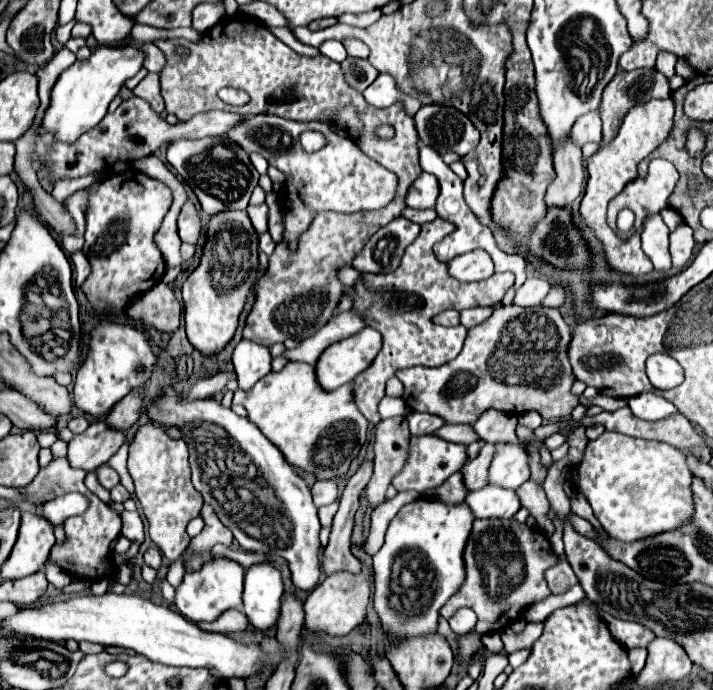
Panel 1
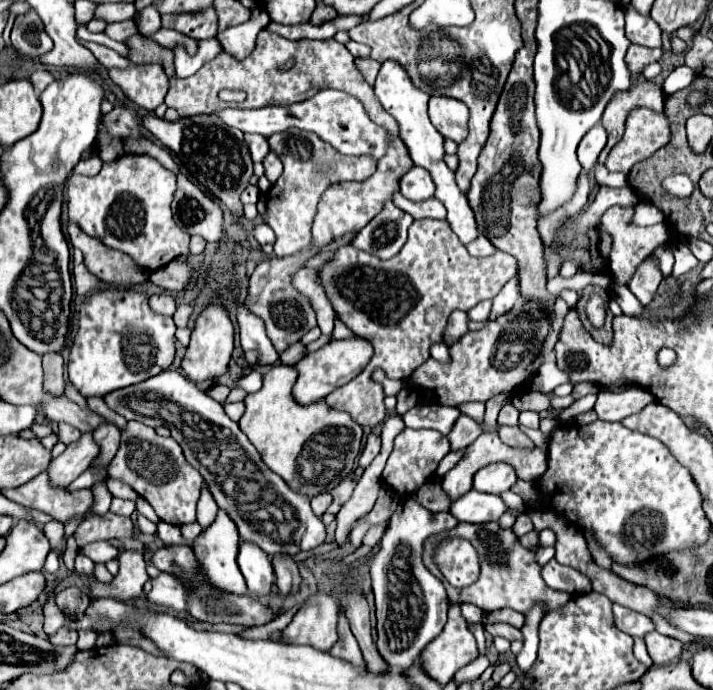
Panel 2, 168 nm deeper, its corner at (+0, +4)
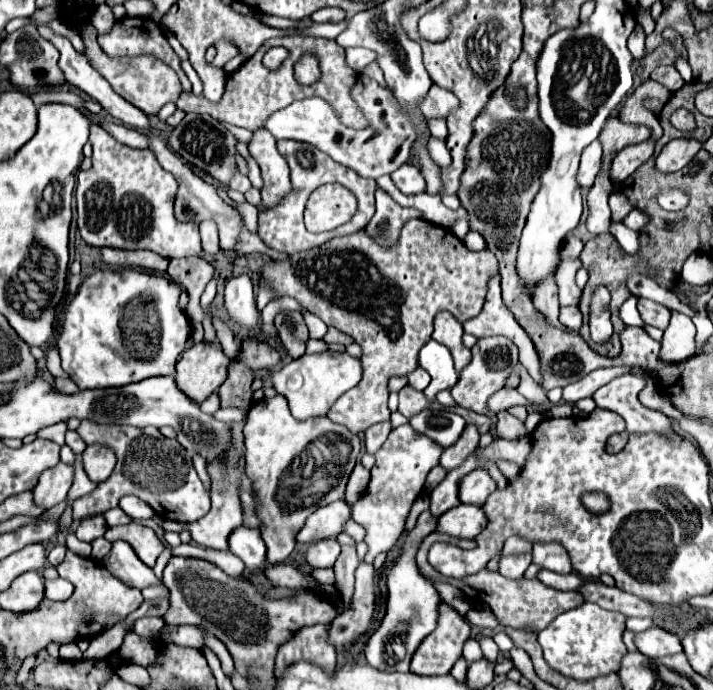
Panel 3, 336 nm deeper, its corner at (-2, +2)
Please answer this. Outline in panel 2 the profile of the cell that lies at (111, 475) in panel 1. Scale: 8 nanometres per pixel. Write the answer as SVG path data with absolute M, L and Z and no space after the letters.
M107 478L107 488L113 496L119 496L119 498L129 498L129 500L135 500L137 498L137 492L133 488L129 488L125 482L121 480L113 480L113 478Z

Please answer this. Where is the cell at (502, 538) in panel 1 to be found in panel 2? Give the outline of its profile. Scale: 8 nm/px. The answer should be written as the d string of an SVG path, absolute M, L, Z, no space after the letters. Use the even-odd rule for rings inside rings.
M485 522L485 524L457 524L457 528L445 532L447 538L465 538L469 540L477 554L479 554L479 560L481 560L481 576L479 580L473 584L473 586L467 586L467 588L453 588L447 584L445 576L437 570L437 566L433 564L433 550L439 546L439 540L443 540L443 534L437 534L433 536L433 540L427 540L425 542L425 566L441 580L445 582L445 588L447 588L447 596L449 596L449 604L463 604L463 602L469 602L469 604L475 604L479 606L483 612L495 612L495 610L501 610L501 608L513 608L521 614L525 614L535 602L543 600L549 604L551 610L563 606L571 594L565 594L565 592L557 592L557 590L551 590L543 578L541 578L541 566L535 562L535 552L527 550L521 546L517 534L511 530L511 528L501 528L499 522ZM509 558L509 560L507 560ZM507 560L507 562L503 562ZM531 564L531 570L527 570L527 566Z

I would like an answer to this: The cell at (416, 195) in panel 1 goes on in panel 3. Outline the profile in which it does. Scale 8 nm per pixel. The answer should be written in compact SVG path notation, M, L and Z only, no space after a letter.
M403 164L399 170L391 174L393 184L403 192L403 194L419 194L425 192L425 182L417 166L413 164Z

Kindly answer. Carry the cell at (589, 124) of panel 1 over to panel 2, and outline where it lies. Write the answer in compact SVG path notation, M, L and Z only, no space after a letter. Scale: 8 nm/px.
M595 124L583 136L583 140L579 142L579 148L577 148L577 156L579 156L579 162L581 162L581 166L585 170L593 168L593 164L595 164L599 152L603 150L605 142L607 142L607 132L605 132L605 128L601 124Z

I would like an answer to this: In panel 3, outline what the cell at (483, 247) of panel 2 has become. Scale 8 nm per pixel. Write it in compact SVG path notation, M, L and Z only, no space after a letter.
M469 230L467 236L463 238L463 244L469 248L469 250L485 250L485 240L479 232L475 230Z

